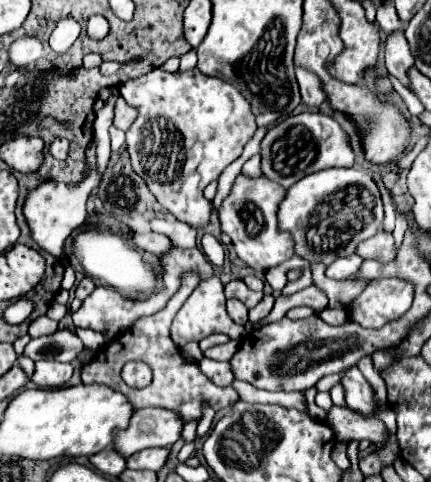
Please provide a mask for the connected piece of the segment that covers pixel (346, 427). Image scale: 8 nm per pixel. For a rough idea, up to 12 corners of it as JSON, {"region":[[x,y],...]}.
{"region":[[333,405],[327,424],[338,441],[367,439],[379,449],[389,438],[377,416]]}

